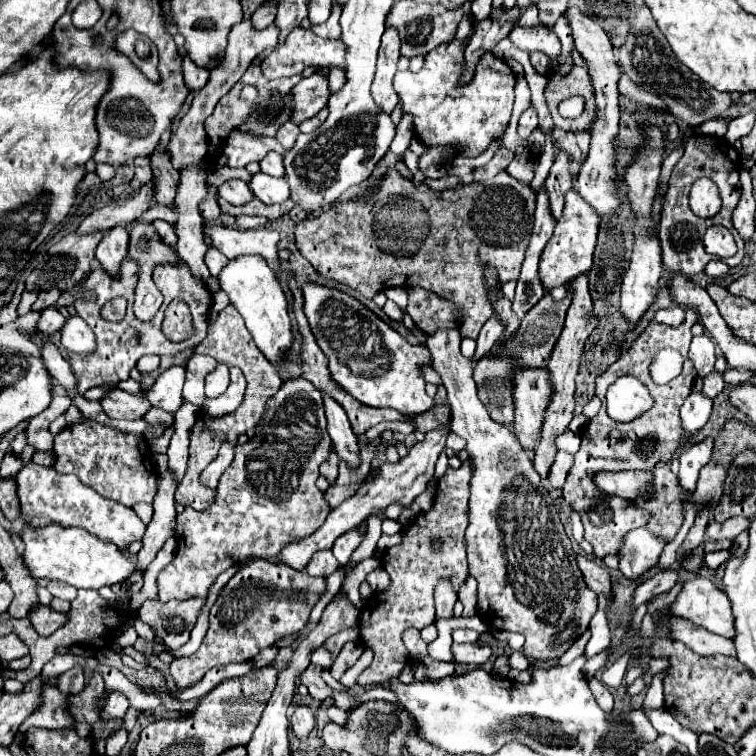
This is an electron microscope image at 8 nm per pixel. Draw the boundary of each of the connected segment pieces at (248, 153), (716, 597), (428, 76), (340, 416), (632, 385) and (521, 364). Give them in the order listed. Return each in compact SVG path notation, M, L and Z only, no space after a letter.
M233 130L223 144L223 154L227 154L227 166L243 168L249 162L259 162L269 150L285 154L285 148L275 138L251 136L243 130Z
M707 576L687 580L677 594L677 600L669 606L669 612L691 620L709 632L733 638L733 616L729 602Z
M459 42L441 44L425 56L419 72L405 70L395 74L395 92L401 100L403 114L411 114L415 134L427 148L451 146L457 156L475 158L507 128L513 108L515 74L509 64L493 52L479 58L469 82L463 82L465 72L465 46Z
M323 396L323 402L325 402L325 414L327 414L327 434L333 442L333 448L337 456L343 462L347 462L351 470L357 470L361 464L361 454L359 454L357 436L349 424L349 418L333 398Z
M633 376L617 378L607 390L607 412L613 420L629 422L651 406L653 398L649 396L647 388Z
M545 294L537 306L533 306L519 322L517 332L509 340L497 342L497 354L485 354L477 364L475 364L475 382L479 390L479 400L487 408L489 416L499 422L509 426L515 420L515 402L513 402L513 374L517 370L527 370L527 368L547 368L549 354L553 346L559 340L559 334L563 330L565 322L565 312L569 308L569 296L557 304L553 302L551 294Z

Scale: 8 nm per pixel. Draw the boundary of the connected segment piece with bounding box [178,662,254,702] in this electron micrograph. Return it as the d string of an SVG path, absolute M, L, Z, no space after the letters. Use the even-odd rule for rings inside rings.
M249 662L214 667L209 670L200 681L182 691L179 694L178 699L184 702L191 699L201 698L223 680L243 676L253 670L254 667Z

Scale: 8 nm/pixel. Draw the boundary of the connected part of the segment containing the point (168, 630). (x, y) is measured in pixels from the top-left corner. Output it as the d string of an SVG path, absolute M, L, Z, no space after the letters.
M155 596L141 604L141 608L135 612L135 620L149 624L169 648L177 650L189 640L203 602L203 598L159 602Z

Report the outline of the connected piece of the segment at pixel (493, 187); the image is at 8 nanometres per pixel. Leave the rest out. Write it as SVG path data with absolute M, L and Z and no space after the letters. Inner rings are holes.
M387 168L375 192L367 192L355 200L339 202L317 216L297 222L295 246L319 274L361 290L367 300L391 286L421 286L439 294L441 298L459 306L463 316L459 328L461 336L477 340L481 326L493 314L485 270L493 268L497 272L497 288L511 280L517 282L533 230L535 208L535 190L531 184L513 178L505 170L487 182L473 182L453 190L437 192L427 184L413 186L411 180L403 178L397 170Z

